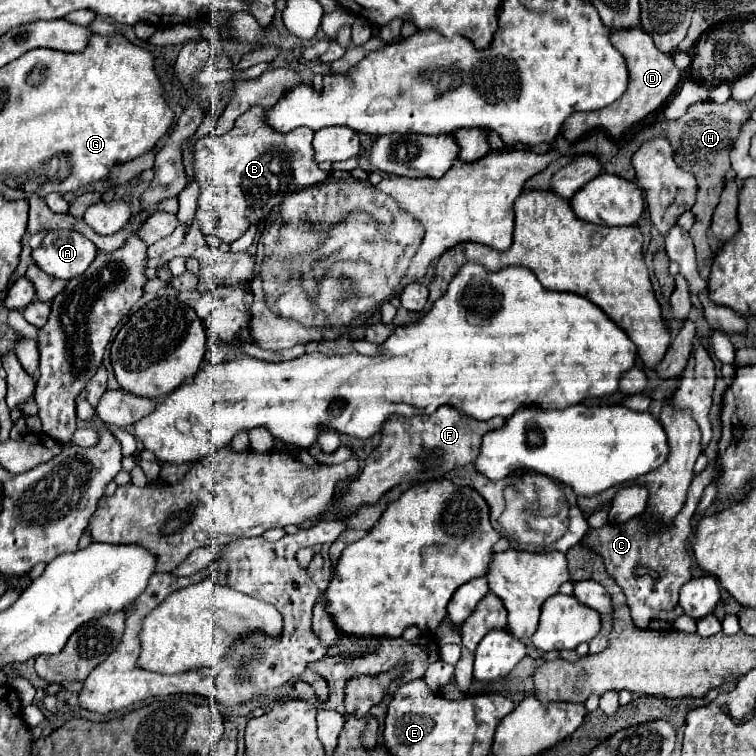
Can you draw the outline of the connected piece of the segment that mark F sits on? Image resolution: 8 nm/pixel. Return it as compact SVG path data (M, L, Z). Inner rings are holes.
M443 405L433 415L413 415L401 417L393 415L383 423L381 443L365 459L365 469L361 475L349 483L343 495L341 517L355 511L363 503L377 503L385 491L401 483L421 483L437 481L441 475L453 471L455 467L465 467L475 463L481 451L481 439L487 431L503 427L503 417L493 417L489 421L469 419L455 407Z

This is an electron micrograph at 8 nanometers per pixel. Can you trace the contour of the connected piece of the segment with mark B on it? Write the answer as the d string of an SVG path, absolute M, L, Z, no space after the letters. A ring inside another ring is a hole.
M251 107L227 135L207 135L195 143L193 173L199 183L195 219L203 235L215 235L223 243L237 241L251 223L267 215L285 195L321 183L329 175L313 159L313 131L299 127L289 135L277 135L269 127L261 127L261 113L261 107Z

